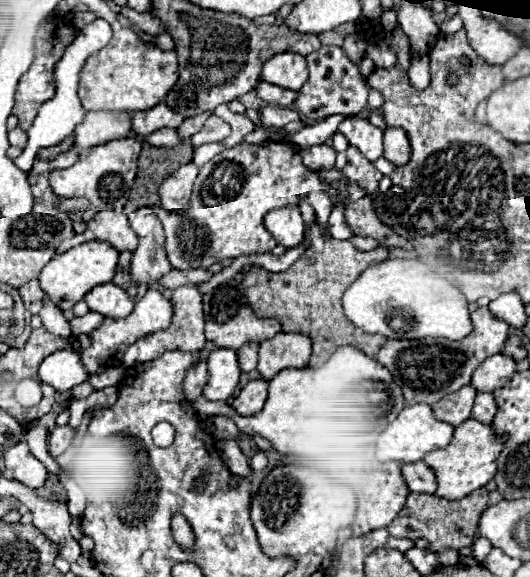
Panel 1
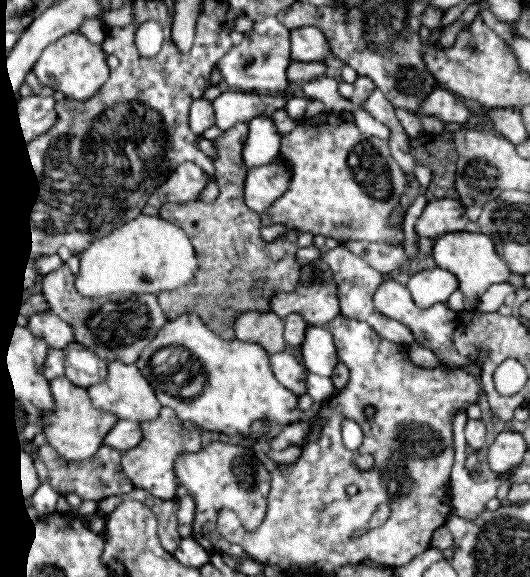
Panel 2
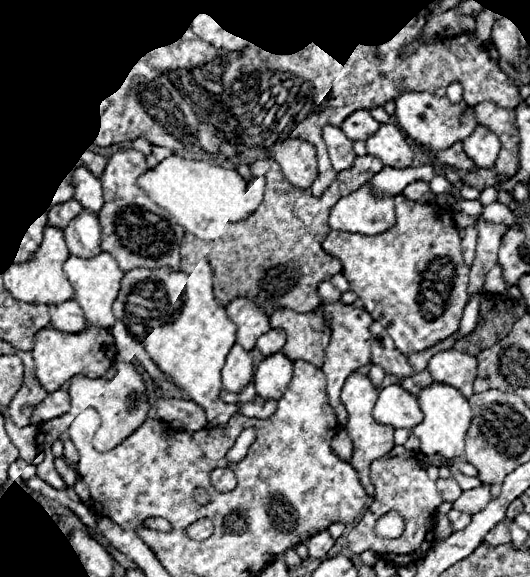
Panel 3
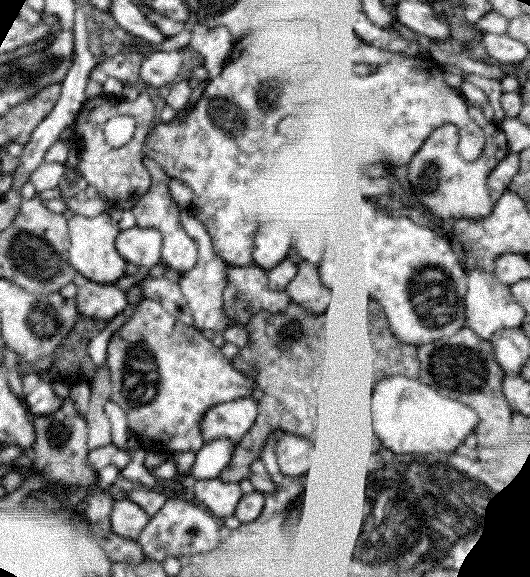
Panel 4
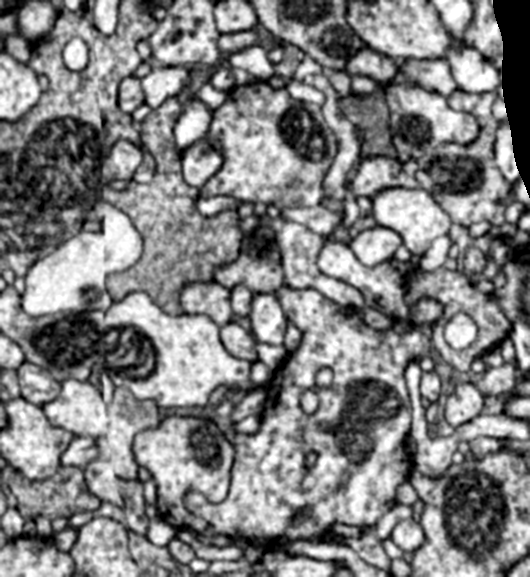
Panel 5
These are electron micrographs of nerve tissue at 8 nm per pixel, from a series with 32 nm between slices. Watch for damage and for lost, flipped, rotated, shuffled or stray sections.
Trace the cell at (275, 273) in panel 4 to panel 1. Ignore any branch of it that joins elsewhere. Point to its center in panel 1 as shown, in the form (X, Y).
(247, 357)

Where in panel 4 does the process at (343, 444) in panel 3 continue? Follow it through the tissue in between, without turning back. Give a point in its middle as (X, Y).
(182, 193)

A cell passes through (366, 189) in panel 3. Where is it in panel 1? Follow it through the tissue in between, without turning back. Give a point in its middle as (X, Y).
(285, 225)

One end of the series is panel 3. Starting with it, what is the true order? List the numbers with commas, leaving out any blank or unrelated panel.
3, 4, 2, 5, 1

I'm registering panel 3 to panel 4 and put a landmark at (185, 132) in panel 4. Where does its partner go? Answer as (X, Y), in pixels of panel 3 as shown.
(324, 504)

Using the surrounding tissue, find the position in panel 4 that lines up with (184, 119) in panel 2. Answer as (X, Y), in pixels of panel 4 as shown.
(264, 514)

